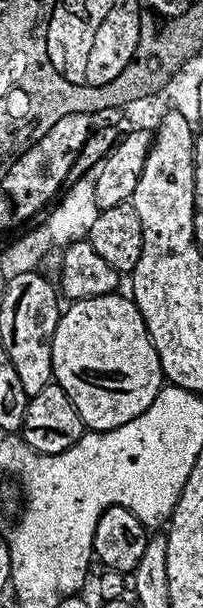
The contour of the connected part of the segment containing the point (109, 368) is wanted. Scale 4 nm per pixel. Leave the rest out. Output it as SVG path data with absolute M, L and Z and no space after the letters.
M127 294L78 299L63 308L51 338L52 378L78 409L88 431L106 431L138 417L165 382L142 313Z

